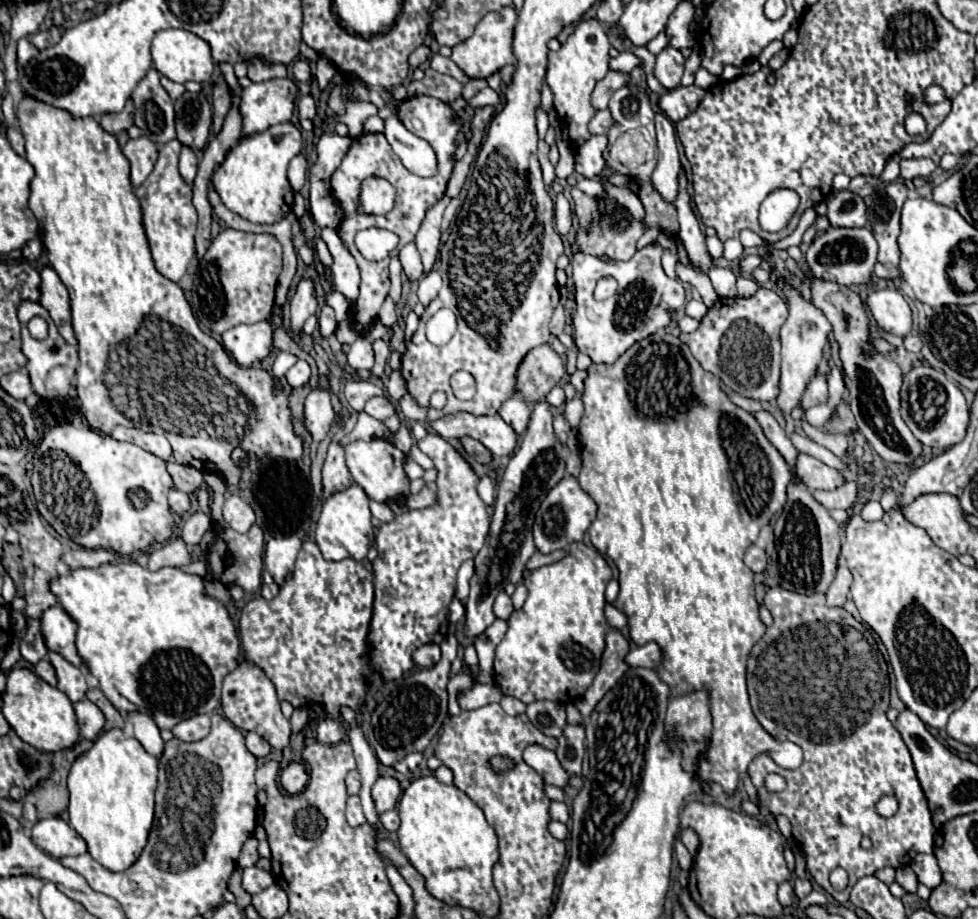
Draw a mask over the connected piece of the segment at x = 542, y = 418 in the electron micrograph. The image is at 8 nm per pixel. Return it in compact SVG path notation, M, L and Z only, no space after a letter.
M546 400L534 404L534 412L528 424L528 430L522 438L520 448L510 458L510 464L498 484L498 498L494 506L494 516L484 548L476 554L476 572L470 580L470 596L466 602L464 618L464 636L478 638L494 620L492 604L500 592L500 586L510 582L520 582L526 560L536 552L532 538L532 522L540 502L546 498L548 490L556 486L564 476L566 448L558 442L552 428L552 406Z

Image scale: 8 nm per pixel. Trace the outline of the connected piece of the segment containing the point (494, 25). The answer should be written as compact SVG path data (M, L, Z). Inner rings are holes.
M512 6L502 8L500 12L488 12L476 26L474 34L456 44L452 48L452 60L454 64L468 76L468 78L488 78L490 74L498 72L506 64L516 64L516 58L512 54L512 34L516 24L516 10Z

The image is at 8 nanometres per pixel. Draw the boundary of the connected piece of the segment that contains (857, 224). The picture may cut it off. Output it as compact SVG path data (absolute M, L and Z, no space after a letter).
M838 192L826 198L828 220L834 228L862 228L866 222L864 200L850 192Z

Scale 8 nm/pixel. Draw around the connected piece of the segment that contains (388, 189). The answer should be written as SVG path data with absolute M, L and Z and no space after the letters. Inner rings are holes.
M370 178L362 184L360 210L368 214L386 214L394 208L394 188L382 178Z

